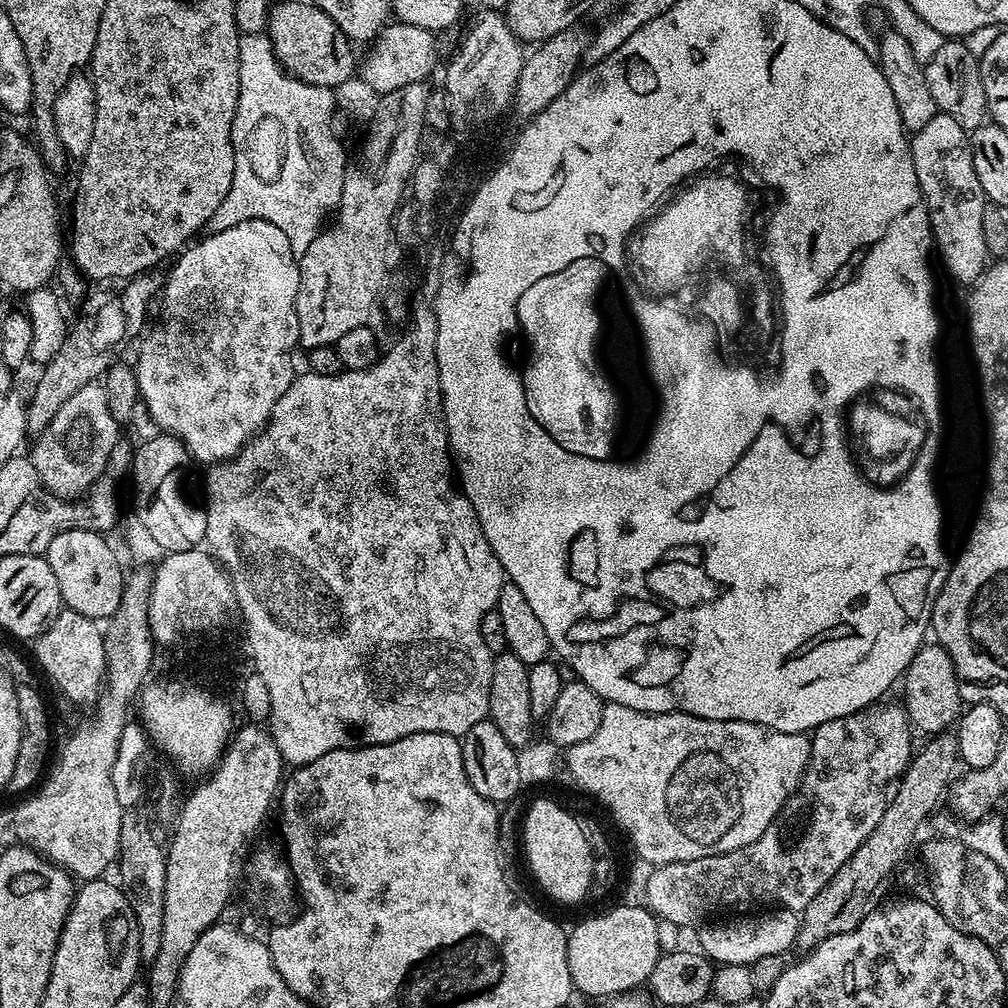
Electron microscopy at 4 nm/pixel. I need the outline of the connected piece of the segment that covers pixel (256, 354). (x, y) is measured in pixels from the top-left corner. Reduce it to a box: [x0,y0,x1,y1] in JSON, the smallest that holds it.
[134,220,300,466]

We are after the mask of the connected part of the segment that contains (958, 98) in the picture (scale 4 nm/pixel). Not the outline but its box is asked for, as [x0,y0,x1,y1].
[923,38,988,130]

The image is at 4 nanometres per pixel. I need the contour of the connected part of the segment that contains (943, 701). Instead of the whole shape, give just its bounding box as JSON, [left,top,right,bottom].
[900,642,962,736]

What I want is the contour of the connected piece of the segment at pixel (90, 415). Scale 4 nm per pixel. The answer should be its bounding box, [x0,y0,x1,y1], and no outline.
[30,383,118,498]

